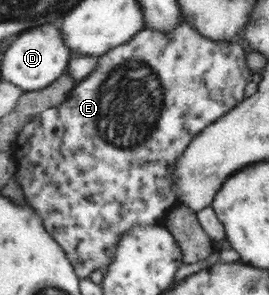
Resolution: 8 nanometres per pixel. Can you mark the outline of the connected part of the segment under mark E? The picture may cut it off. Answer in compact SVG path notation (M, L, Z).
M182 16L180 23L172 31L161 32L154 28L142 29L129 42L101 56L95 72L91 74L89 79L85 79L79 83L70 92L68 99L63 104L51 107L49 110L39 113L30 121L26 121L24 129L18 134L17 140L18 152L16 156L20 160L25 158L39 159L41 160L41 165L47 162L50 165L55 164L57 166L59 160L61 162L68 162L71 161L71 156L79 156L79 170L77 172L33 172L32 170L20 168L17 172L17 179L21 182L22 188L25 190L26 199L29 201L29 204L38 209L51 236L54 236L59 241L59 244L66 249L66 255L70 257L71 264L75 266L75 273L79 274L80 278L89 279L89 276L95 270L103 270L105 272L111 267L111 263L113 263L115 250L123 235L139 225L157 225L162 223L168 216L168 213L180 204L179 195L174 189L174 184L176 183L174 172L176 172L176 168L178 167L179 159L198 134L204 132L207 127L217 122L222 116L229 114L238 104L241 104L246 99L245 90L247 90L247 84L253 80L251 68L247 64L247 51L242 42L217 41L203 36L194 25L189 24L184 16Z

